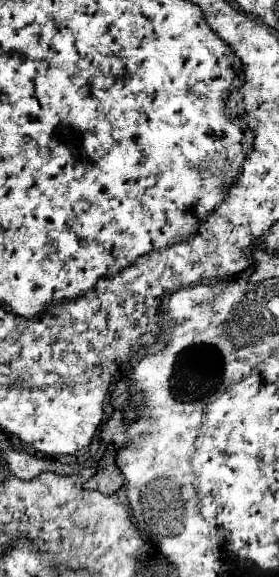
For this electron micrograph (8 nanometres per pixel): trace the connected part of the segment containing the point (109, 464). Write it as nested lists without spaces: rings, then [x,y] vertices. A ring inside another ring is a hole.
[[[109,445],[103,459],[99,461],[97,473],[83,485],[84,488],[101,491],[103,495],[111,495],[123,487],[123,475],[115,463],[115,455],[117,449]]]

